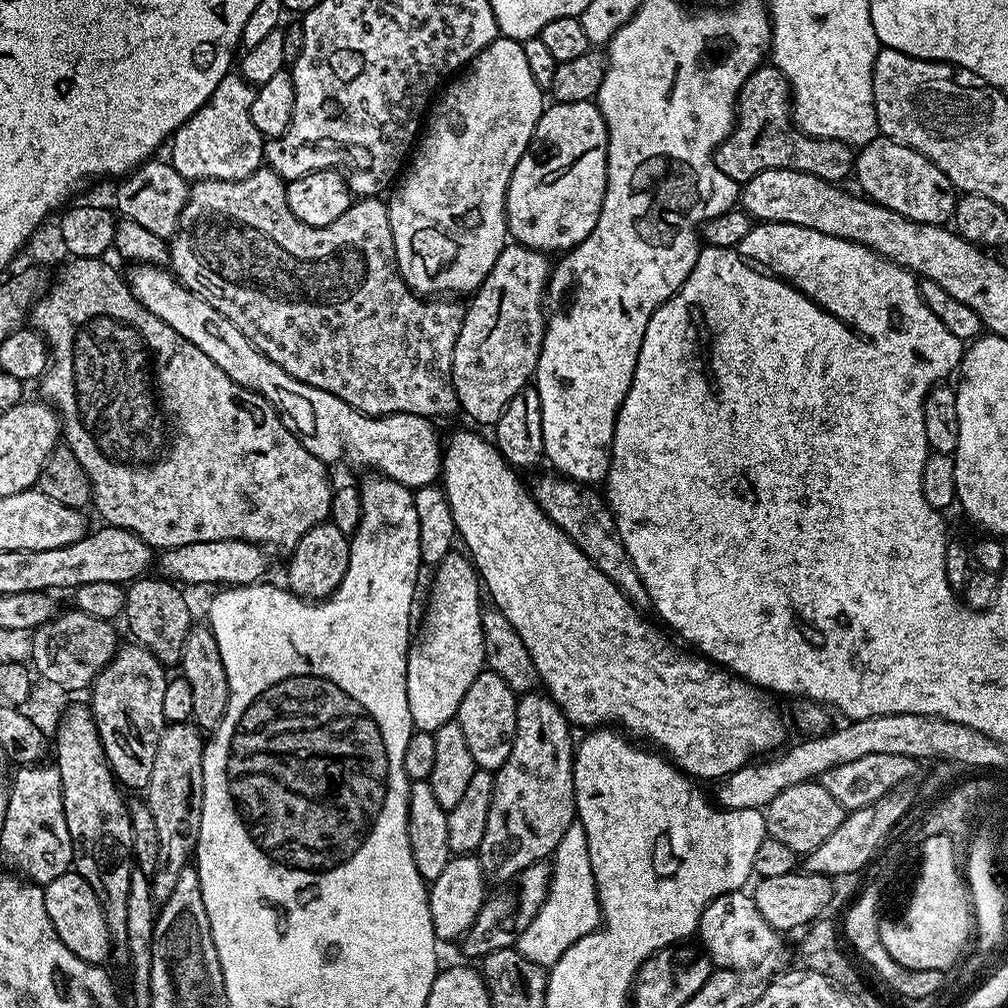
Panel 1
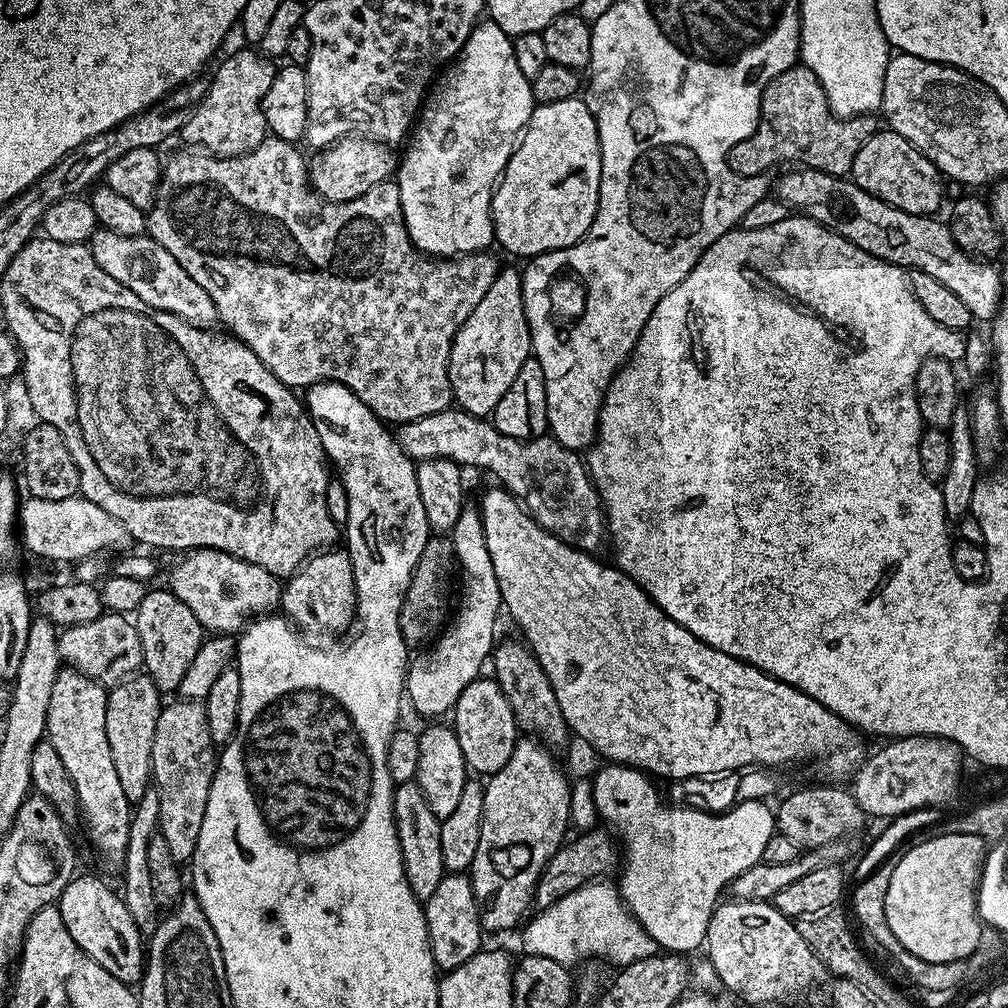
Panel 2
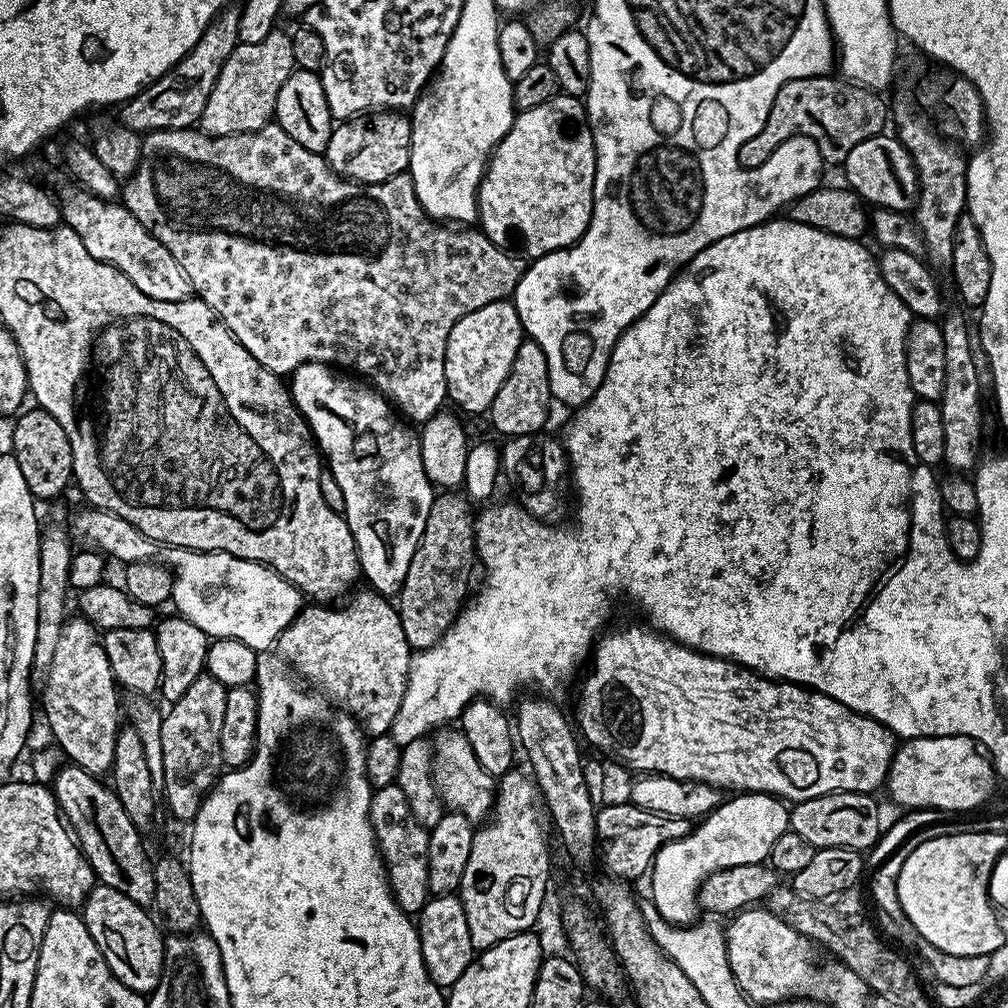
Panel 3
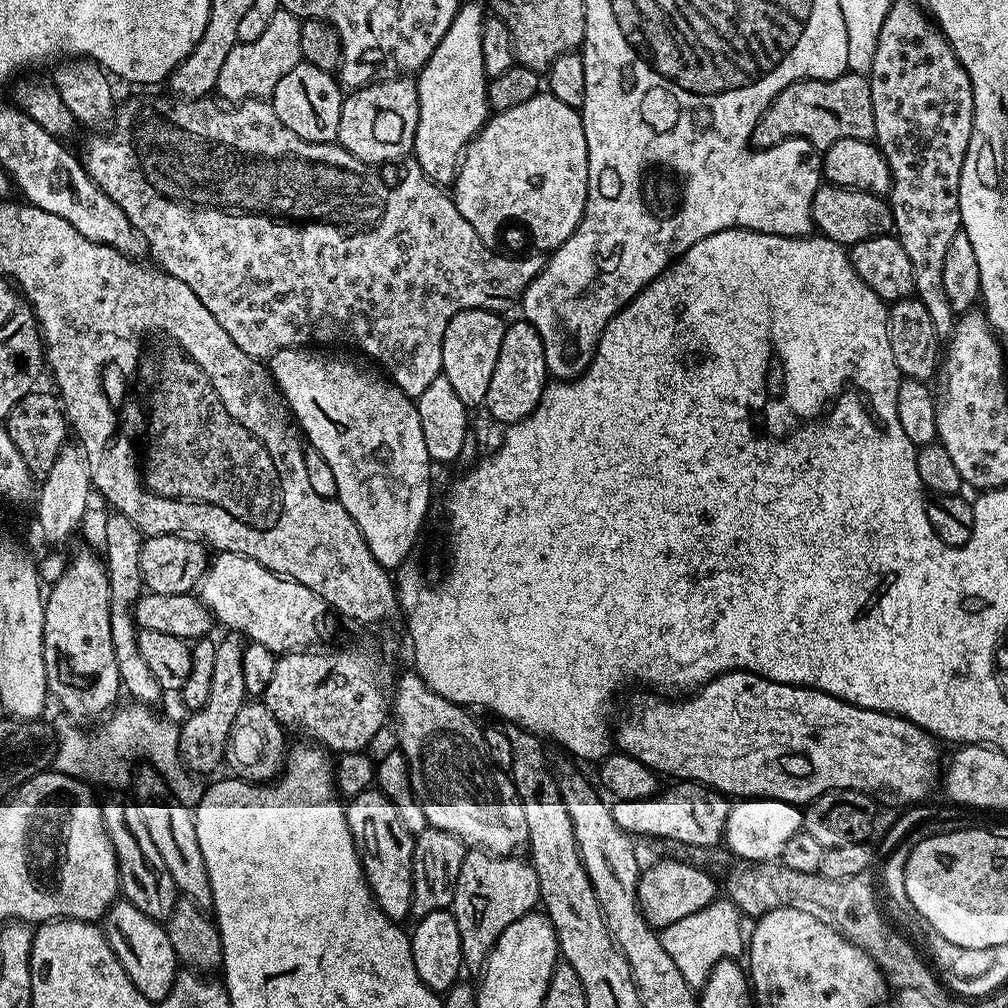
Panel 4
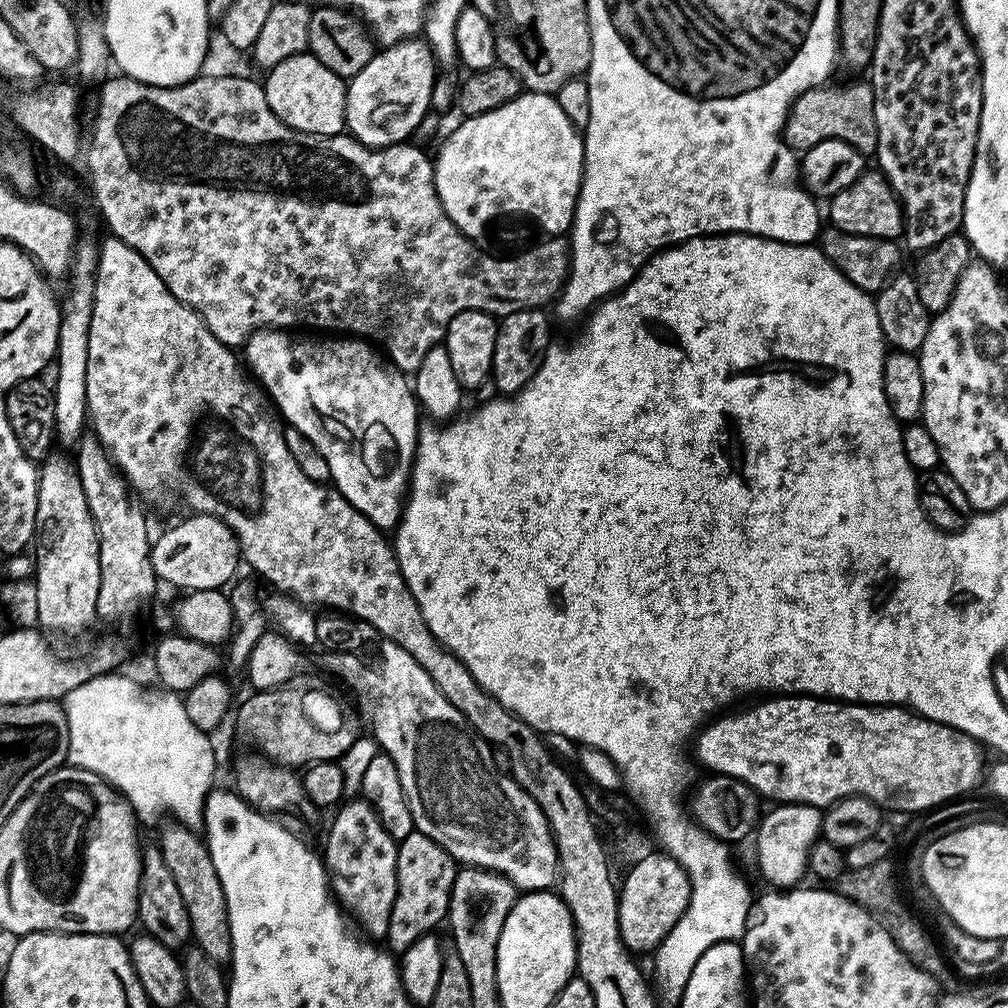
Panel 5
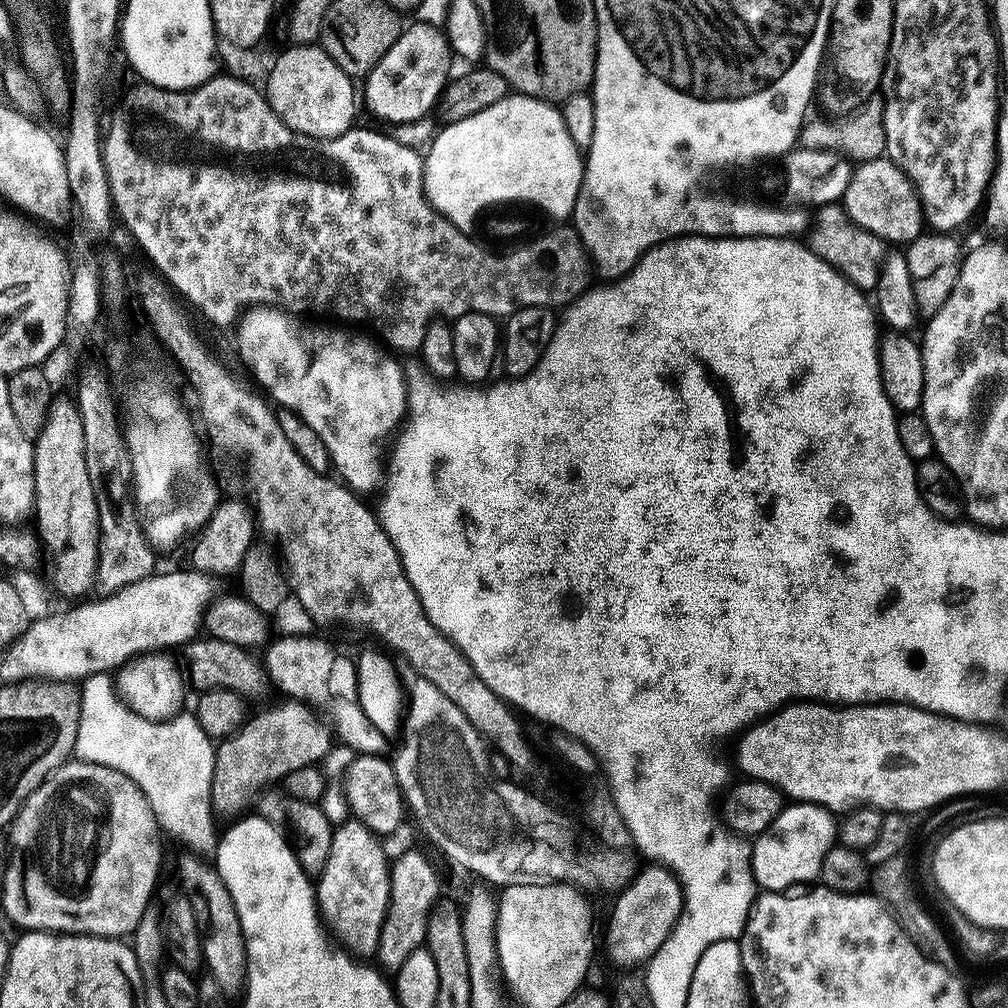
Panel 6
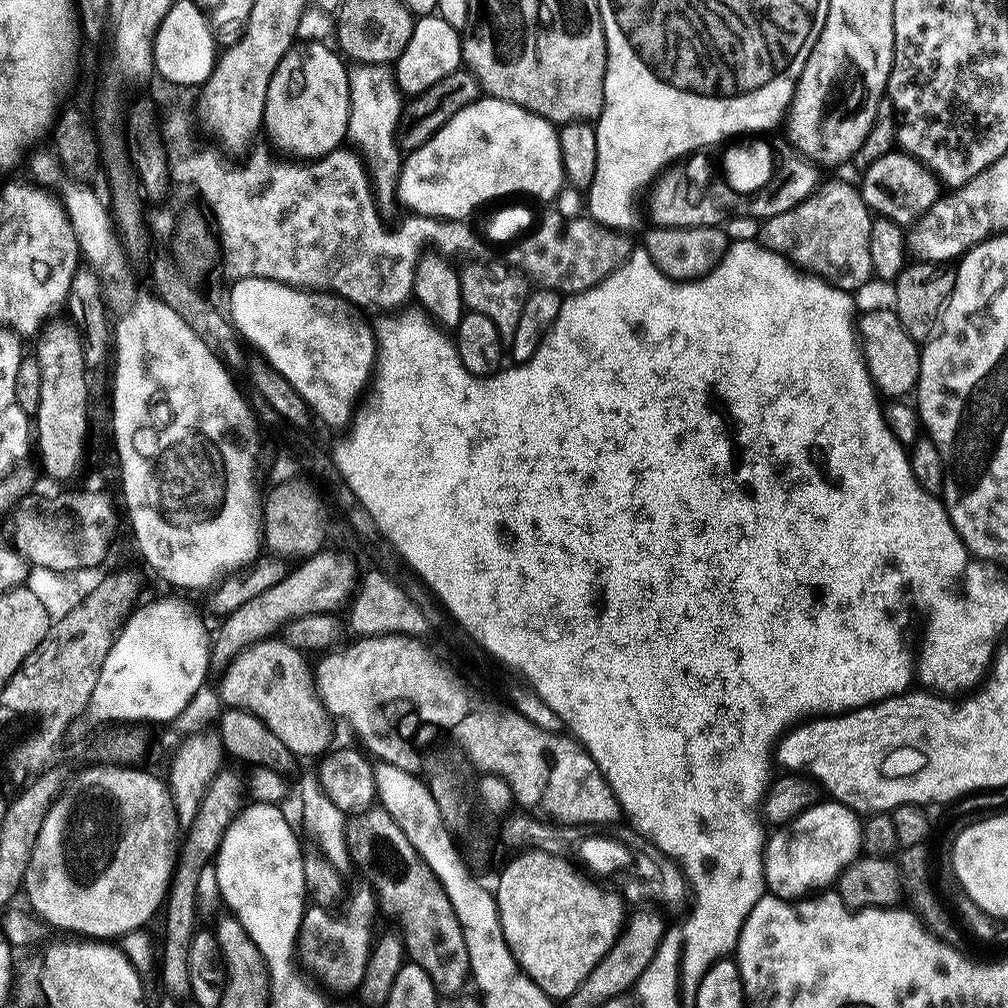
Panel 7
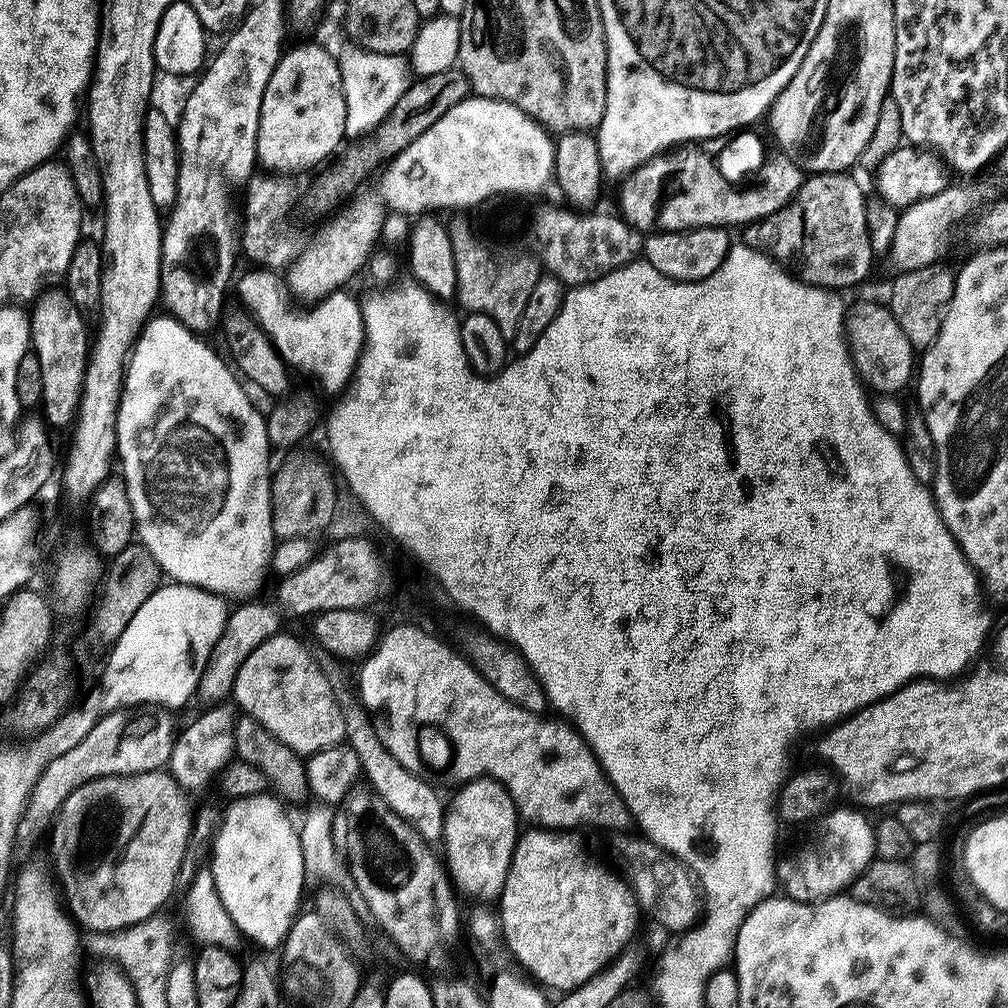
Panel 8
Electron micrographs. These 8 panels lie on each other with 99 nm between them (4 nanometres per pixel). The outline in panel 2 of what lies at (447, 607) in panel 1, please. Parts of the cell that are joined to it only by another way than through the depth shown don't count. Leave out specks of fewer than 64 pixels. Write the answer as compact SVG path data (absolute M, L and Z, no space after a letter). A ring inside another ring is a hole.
M465 506L451 530L450 541L455 552L455 563L460 568L464 567L465 574L469 576L468 589L460 600L460 609L455 609L456 621L452 620L439 639L427 650L421 651L417 660L415 657L409 663L406 673L407 699L412 699L413 706L422 715L436 716L432 718L443 717L440 715L447 708L448 711L455 709L462 690L466 690L468 683L481 675L480 667L486 664L494 651L496 619L500 612L502 616L498 578L494 574L494 562L490 562L490 550L486 550L484 519L480 517L479 507Z

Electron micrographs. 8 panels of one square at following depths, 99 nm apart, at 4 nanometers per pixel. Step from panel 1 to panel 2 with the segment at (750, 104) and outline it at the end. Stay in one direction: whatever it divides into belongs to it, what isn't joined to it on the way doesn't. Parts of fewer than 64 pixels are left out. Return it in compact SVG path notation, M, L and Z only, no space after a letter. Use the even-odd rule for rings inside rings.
M797 66L791 68L790 70L782 70L782 74L778 74L776 77L770 81L766 86L766 90L762 94L762 102L760 103L760 117L758 118L758 126L754 130L754 134L750 134L750 138L746 138L742 142L738 142L738 146L734 146L728 152L728 165L730 170L734 170L734 174L739 176L763 176L769 170L767 168L772 168L776 163L779 162L780 156L784 160L800 160L796 162L803 162L809 168L817 168L822 170L826 174L831 176L842 176L847 177L852 171L852 163L854 158L858 154L858 150L863 146L863 144L871 138L873 132L877 131L878 124L876 124L877 117L875 115L869 114L867 116L849 116L847 118L841 118L839 116L834 116L828 105L828 99L826 94L822 90L822 86L818 82L818 78L813 74L811 70L803 66Z

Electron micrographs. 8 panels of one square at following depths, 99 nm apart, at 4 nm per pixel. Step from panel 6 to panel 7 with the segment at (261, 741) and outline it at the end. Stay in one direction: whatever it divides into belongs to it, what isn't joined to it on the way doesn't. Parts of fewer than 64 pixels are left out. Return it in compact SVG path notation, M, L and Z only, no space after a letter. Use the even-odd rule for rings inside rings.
M221 770L210 782L206 794L200 803L198 814L192 824L187 825L188 837L183 837L178 859L174 864L174 875L171 879L166 897L166 942L164 944L164 962L160 972L164 988L172 996L185 996L190 993L190 970L188 969L188 944L192 935L198 930L196 924L196 896L201 895L199 879L202 878L202 868L210 863L220 850L220 843L226 830L236 821L236 816L245 807L246 784L240 781L236 772Z

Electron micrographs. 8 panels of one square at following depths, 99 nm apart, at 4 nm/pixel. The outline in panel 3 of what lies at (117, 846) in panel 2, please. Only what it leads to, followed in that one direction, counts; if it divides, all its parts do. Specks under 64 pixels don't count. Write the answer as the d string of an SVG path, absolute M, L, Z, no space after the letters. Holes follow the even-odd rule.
M83 618L65 619L61 633L58 634L54 658L51 659L43 680L44 716L48 719L49 730L52 731L51 739L62 749L63 755L71 763L86 770L91 776L103 777L111 773L116 734L122 727L121 721L119 722L120 700L116 697L116 692L118 693L116 676L110 670L110 658L106 658L104 641L95 625Z

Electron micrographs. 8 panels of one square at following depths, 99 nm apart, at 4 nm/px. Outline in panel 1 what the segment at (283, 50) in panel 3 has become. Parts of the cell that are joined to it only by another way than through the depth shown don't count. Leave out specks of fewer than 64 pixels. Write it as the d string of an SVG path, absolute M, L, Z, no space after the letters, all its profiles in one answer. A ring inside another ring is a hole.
M229 72L211 97L180 128L173 132L170 163L185 180L241 180L259 169L264 159L266 138L250 118L255 87L239 73Z

